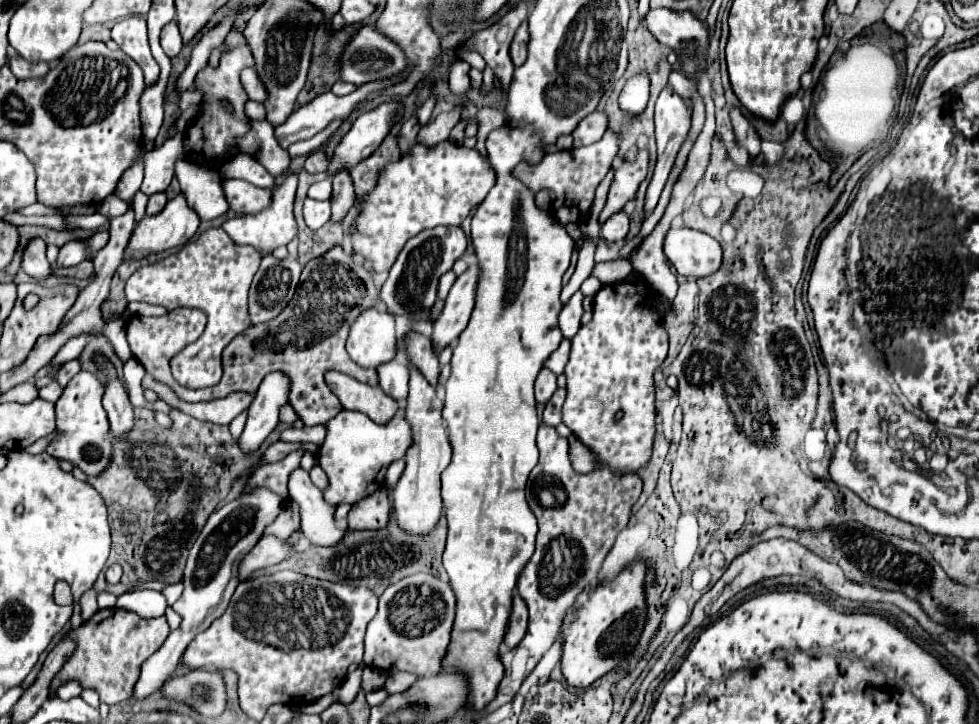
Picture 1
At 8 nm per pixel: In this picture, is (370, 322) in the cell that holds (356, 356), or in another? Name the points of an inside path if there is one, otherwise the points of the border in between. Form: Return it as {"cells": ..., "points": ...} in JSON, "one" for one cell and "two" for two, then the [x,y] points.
{"cells":"one","points":[[356,337]]}

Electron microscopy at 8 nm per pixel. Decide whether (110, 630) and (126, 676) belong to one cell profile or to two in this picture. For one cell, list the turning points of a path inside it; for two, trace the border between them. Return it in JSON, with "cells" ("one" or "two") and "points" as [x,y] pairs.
{"cells":"one","points":[[115,648]]}

